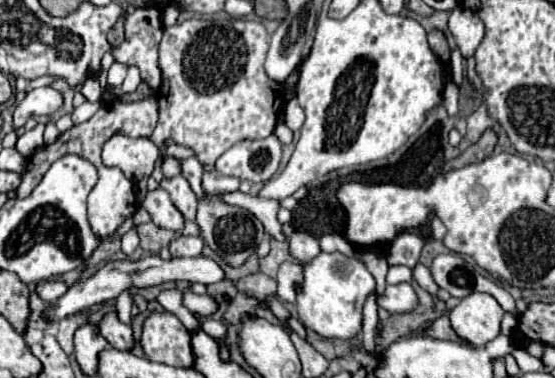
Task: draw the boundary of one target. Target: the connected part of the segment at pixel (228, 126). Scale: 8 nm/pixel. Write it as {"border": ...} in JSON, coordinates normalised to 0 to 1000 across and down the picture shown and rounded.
{"border":[[[337,50],[326,66],[297,71],[286,119],[286,177],[294,188],[294,220],[286,235],[286,325],[272,357],[272,373],[286,389],[294,431],[290,452],[297,474],[326,463],[323,421],[297,405],[301,373],[341,389],[369,452],[387,452],[387,426],[416,394],[416,384],[441,368],[485,362],[499,331],[499,304],[510,283],[503,220],[488,214],[474,183],[474,161],[485,130],[485,87],[470,56],[359,56]]]}

